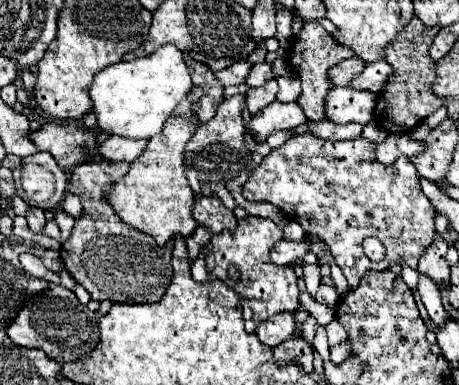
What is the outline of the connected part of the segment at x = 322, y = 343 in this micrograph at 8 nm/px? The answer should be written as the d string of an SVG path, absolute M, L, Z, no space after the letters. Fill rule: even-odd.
M317 324L316 328L314 345L324 362L330 360L330 346L328 344L327 335L325 329L319 324Z

